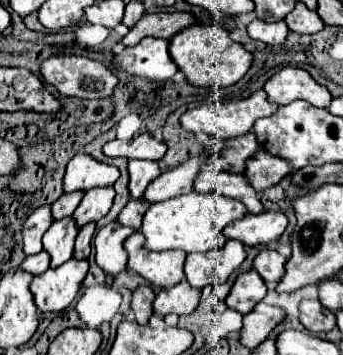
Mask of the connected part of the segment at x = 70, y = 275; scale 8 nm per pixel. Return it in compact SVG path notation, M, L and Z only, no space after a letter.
M69 259L57 269L47 269L41 277L33 279L31 293L37 309L41 313L61 313L77 297L81 283L87 275L89 263L79 259Z

